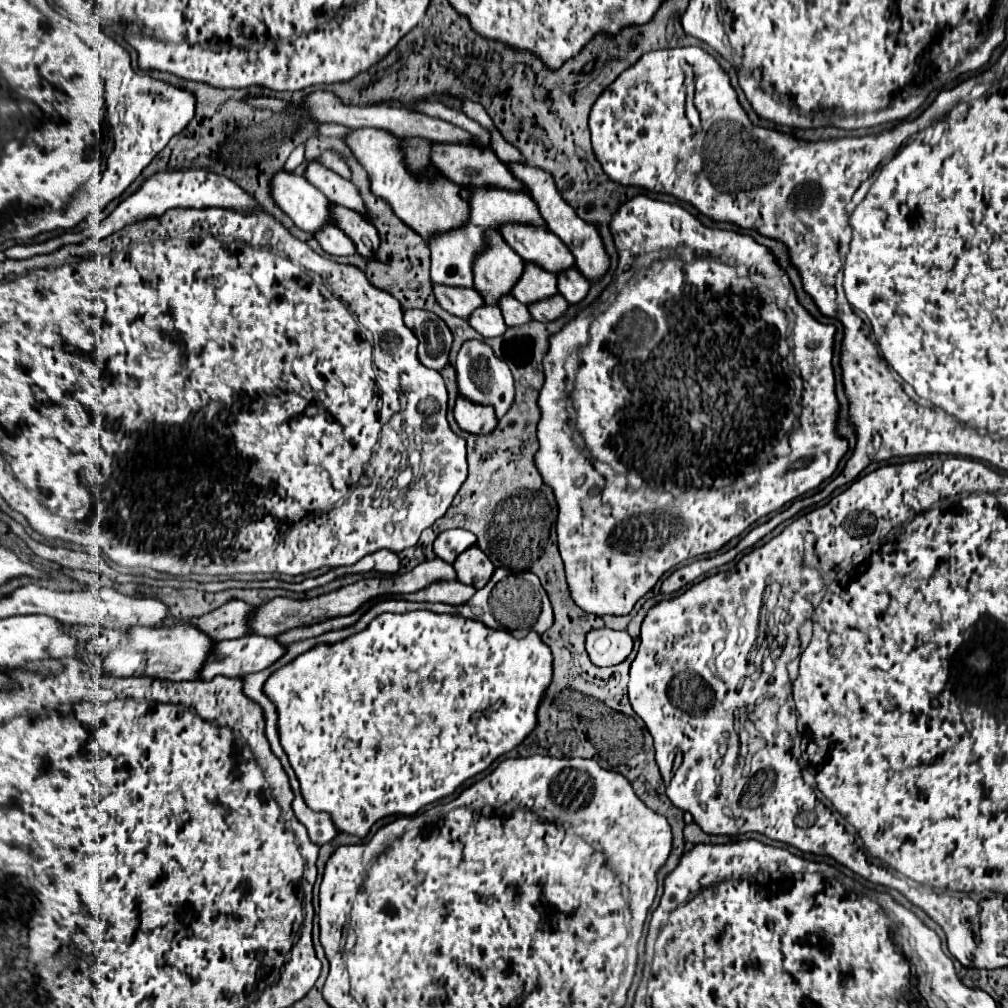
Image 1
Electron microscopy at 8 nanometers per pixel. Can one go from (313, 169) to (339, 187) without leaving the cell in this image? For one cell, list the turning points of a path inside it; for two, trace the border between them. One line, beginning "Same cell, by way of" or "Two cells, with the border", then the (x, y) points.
Same cell, by way of (326, 185), (336, 181)

